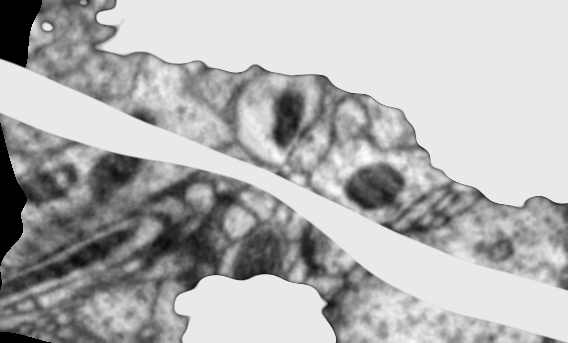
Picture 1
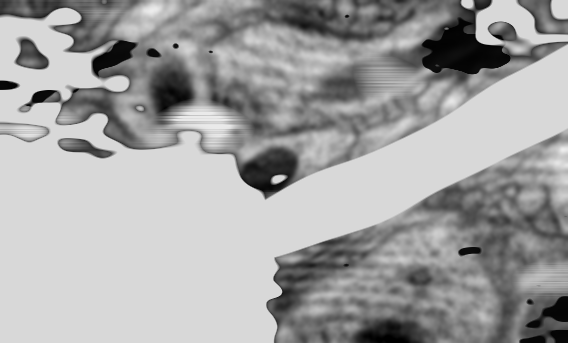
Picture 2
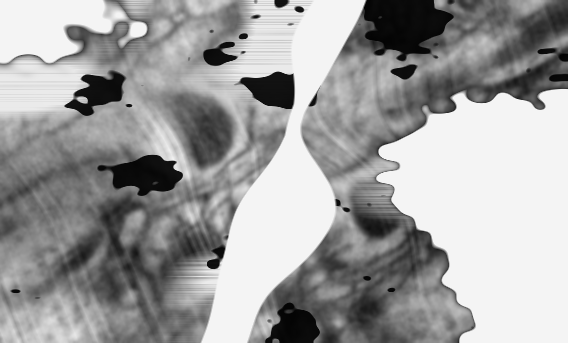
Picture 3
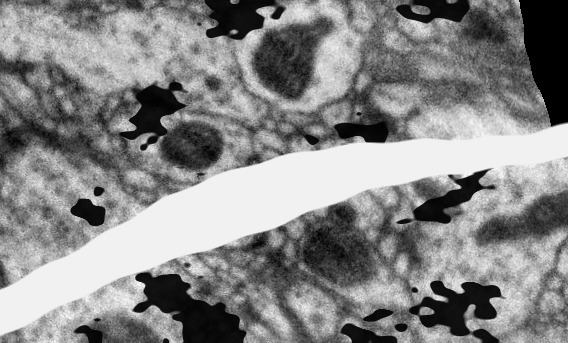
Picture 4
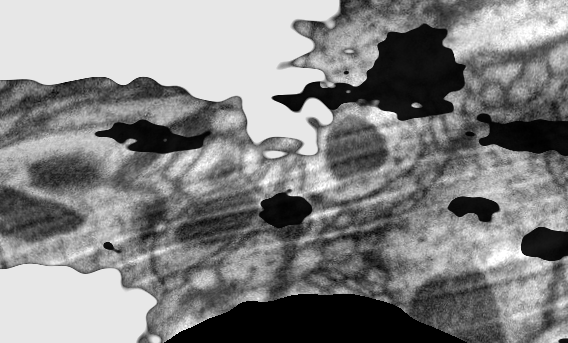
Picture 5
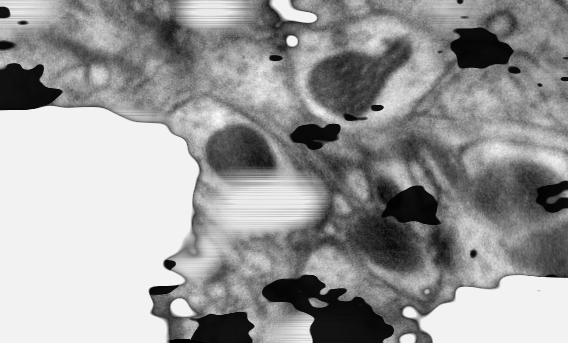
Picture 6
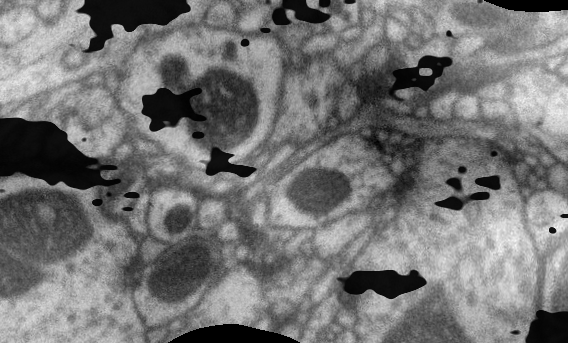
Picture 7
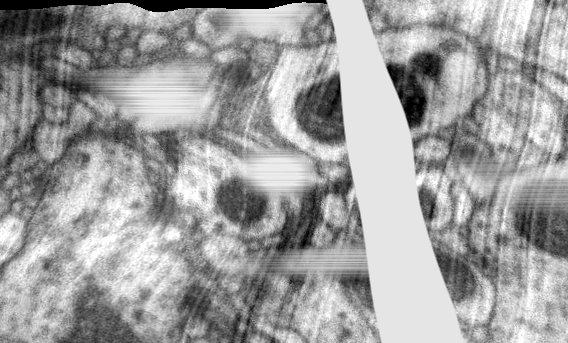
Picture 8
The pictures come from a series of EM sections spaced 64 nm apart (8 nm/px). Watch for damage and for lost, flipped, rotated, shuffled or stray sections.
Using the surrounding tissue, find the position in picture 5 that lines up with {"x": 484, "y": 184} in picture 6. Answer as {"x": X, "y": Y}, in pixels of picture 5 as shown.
{"x": 111, "y": 165}

